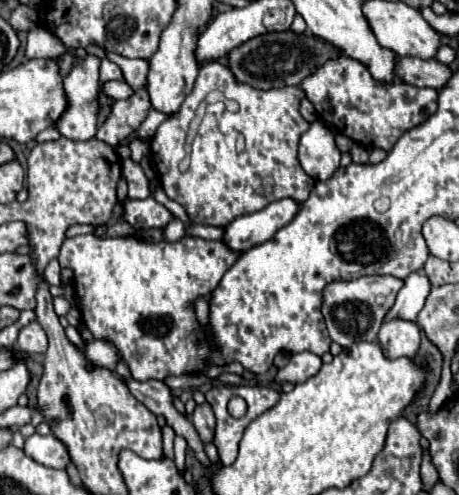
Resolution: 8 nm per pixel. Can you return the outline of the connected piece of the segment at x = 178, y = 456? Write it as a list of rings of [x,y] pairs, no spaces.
[[[176,436],[174,440],[174,461],[176,463],[176,467],[180,473],[184,474],[185,472],[185,455],[187,449],[187,442],[183,437]]]

